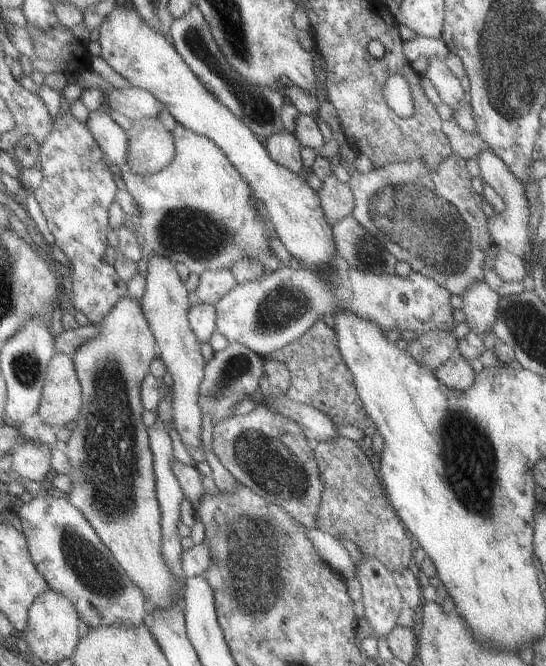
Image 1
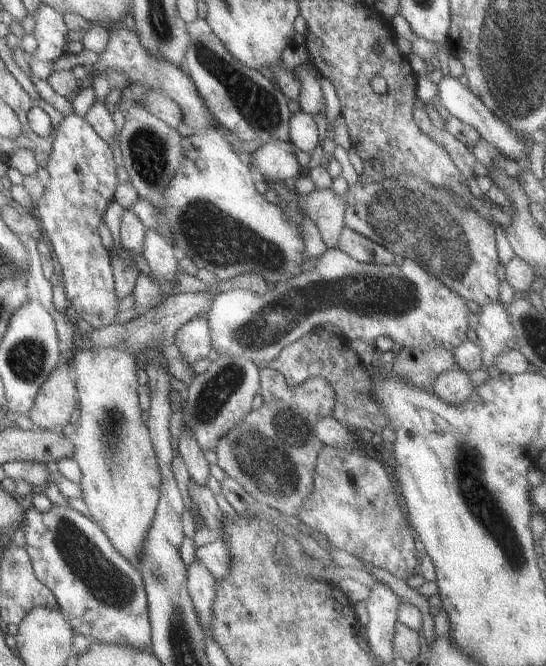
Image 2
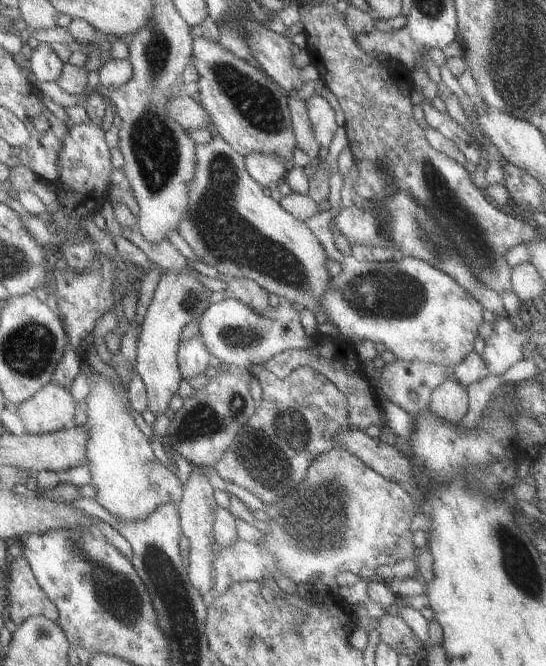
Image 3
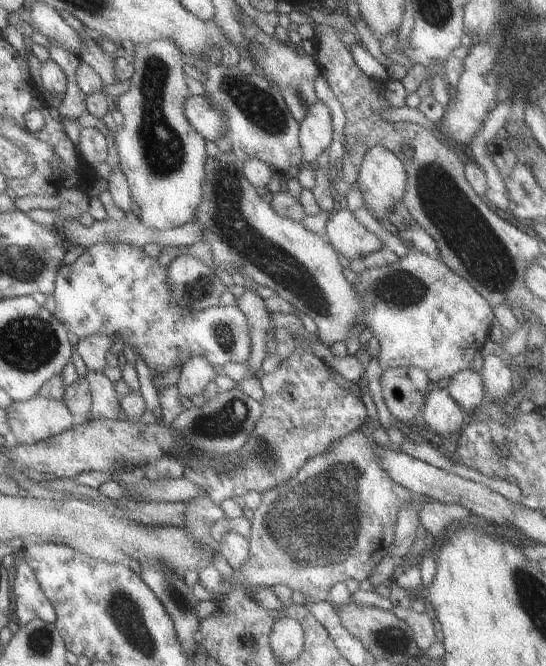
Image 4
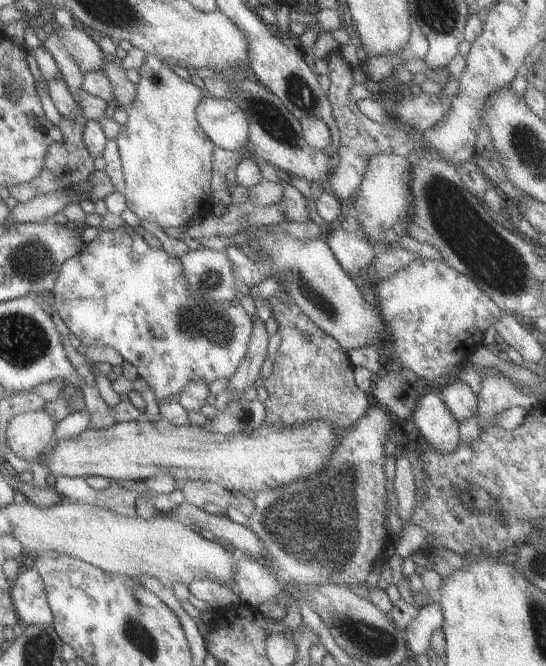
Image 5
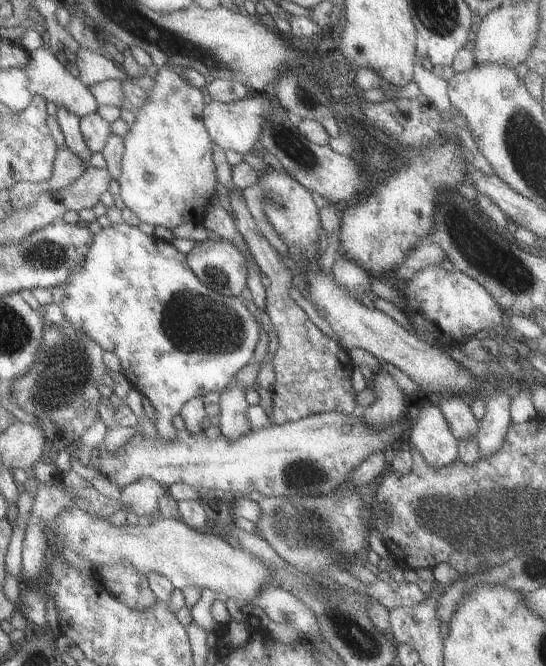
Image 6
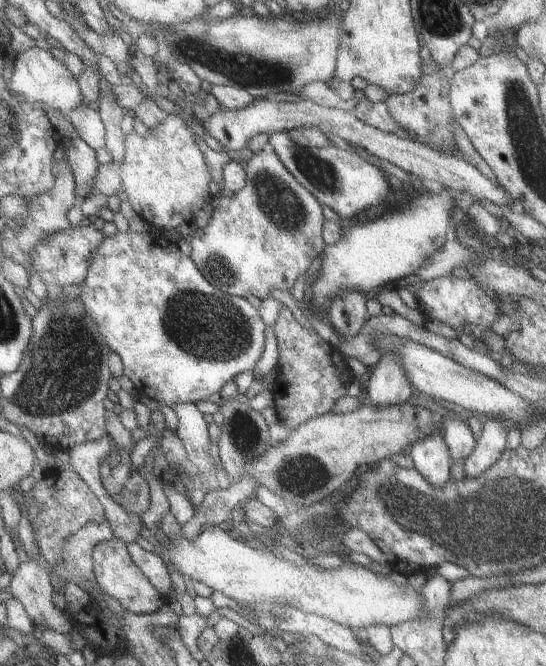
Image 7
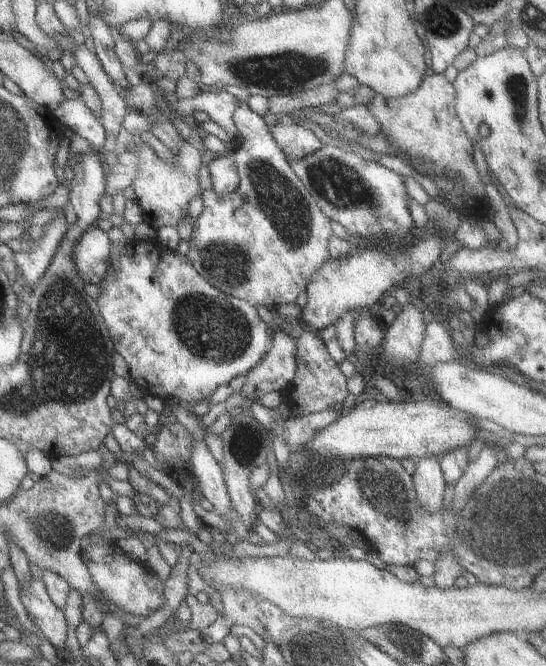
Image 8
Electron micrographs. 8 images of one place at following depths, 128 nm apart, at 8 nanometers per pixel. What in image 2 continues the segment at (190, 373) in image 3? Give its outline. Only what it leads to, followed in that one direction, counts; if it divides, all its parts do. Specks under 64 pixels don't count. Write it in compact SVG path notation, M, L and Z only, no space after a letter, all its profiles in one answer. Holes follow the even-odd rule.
M206 316L192 317L175 332L172 342L179 351L178 358L191 366L195 360L207 356L210 349L210 336Z

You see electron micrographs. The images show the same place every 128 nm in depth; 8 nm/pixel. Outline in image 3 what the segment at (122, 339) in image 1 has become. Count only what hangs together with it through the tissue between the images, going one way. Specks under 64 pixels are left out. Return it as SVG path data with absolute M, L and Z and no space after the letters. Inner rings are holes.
M83 362L89 381L89 392L84 398L86 419L81 427L86 430L85 458L91 475L90 485L97 490L94 499L115 521L138 521L144 519L152 510L163 503L175 503L182 497L182 482L153 456L148 437L137 428L131 416L125 410L126 390L111 384L99 376L91 367Z

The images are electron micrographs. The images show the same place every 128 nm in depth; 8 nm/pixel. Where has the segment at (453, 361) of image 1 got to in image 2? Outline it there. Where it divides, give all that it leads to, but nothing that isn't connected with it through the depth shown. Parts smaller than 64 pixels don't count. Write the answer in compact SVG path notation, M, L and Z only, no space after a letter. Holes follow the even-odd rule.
M453 366L437 375L430 390L437 398L451 405L462 403L471 394L469 376L465 371Z

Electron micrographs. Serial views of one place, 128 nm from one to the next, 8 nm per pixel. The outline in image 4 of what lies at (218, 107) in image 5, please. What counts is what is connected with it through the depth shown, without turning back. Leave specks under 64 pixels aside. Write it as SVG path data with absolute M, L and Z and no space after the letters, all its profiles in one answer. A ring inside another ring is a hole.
M189 95L184 102L184 117L205 140L215 142L224 136L224 116L205 95Z

